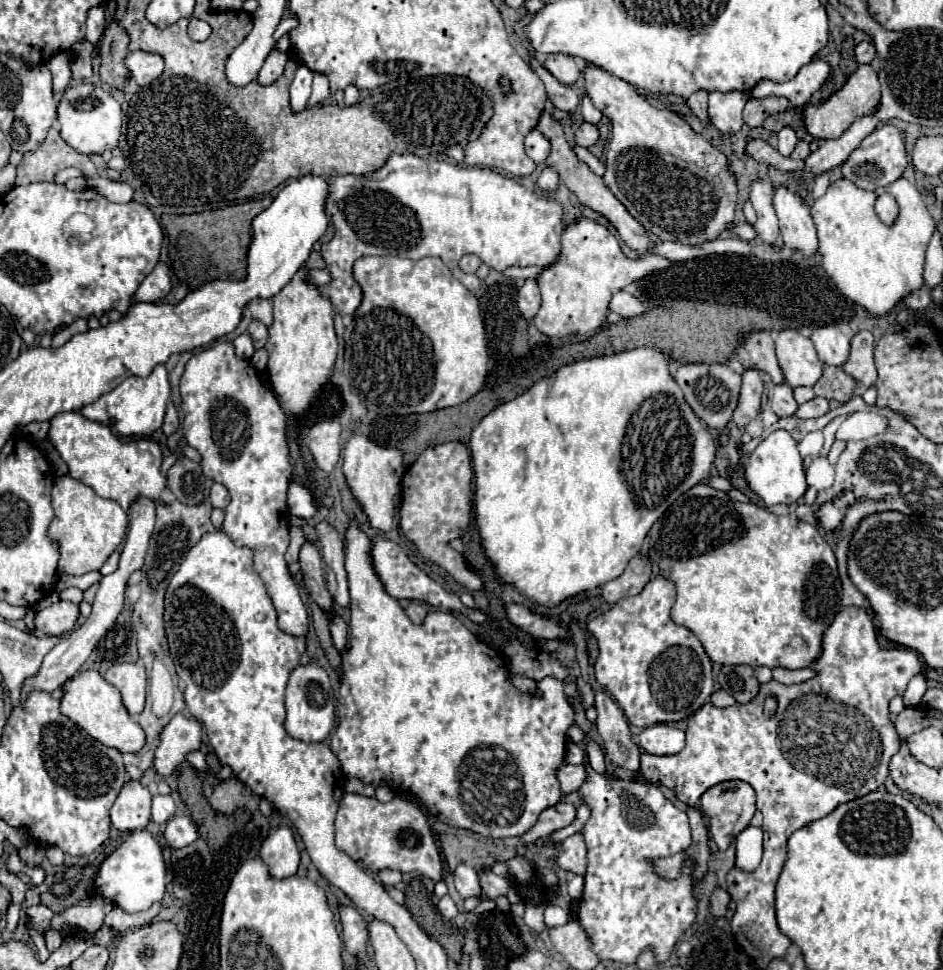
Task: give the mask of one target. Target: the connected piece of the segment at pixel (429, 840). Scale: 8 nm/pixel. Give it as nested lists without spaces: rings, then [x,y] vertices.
[[[347,793],[335,819],[335,843],[351,859],[375,873],[389,867],[401,873],[416,871],[434,881],[443,880],[440,852],[427,819],[418,804],[400,794],[389,803],[379,803],[373,797]]]

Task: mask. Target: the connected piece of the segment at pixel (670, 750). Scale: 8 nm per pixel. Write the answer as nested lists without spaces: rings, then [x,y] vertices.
[[[651,725],[641,731],[639,747],[653,755],[675,755],[685,747],[685,733],[675,725]]]

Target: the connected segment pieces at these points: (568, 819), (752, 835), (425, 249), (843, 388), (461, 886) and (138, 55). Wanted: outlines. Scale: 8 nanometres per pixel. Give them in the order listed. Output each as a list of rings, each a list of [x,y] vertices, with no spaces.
[[[561,801],[557,807],[549,807],[539,815],[539,821],[533,825],[531,831],[527,831],[525,835],[521,835],[523,843],[533,843],[539,837],[545,837],[549,833],[553,833],[555,829],[563,829],[567,825],[571,825],[575,819],[575,805]]]
[[[749,825],[737,835],[737,861],[735,867],[751,873],[761,863],[763,853],[763,829]]]
[[[391,155],[385,167],[367,177],[331,177],[329,191],[331,195],[325,207],[333,219],[335,237],[321,245],[321,257],[327,273],[331,275],[331,283],[319,285],[317,289],[341,315],[353,315],[361,305],[363,293],[359,283],[353,279],[353,263],[361,257],[395,255],[415,261],[435,255],[445,261],[455,277],[459,277],[457,263],[465,253],[477,255],[495,271],[527,265],[549,267],[561,255],[561,233],[565,229],[563,207],[557,201],[537,193],[533,187],[525,187],[493,169],[459,167],[447,161],[427,161],[415,155]]]
[[[825,367],[823,377],[813,387],[815,395],[847,403],[855,395],[855,379],[849,377],[841,367]]]
[[[465,863],[457,865],[457,869],[453,873],[453,881],[455,881],[455,887],[461,897],[477,897],[481,893],[477,871]]]
[[[135,51],[125,59],[125,65],[129,69],[131,79],[143,87],[149,85],[153,79],[157,79],[163,73],[163,59],[155,53],[145,53],[145,51]]]

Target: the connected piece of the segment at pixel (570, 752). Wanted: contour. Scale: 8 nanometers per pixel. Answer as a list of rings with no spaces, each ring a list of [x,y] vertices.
[[[569,743],[567,749],[565,749],[565,759],[571,763],[571,765],[583,765],[587,759],[585,759],[585,751],[575,745],[575,743]]]

